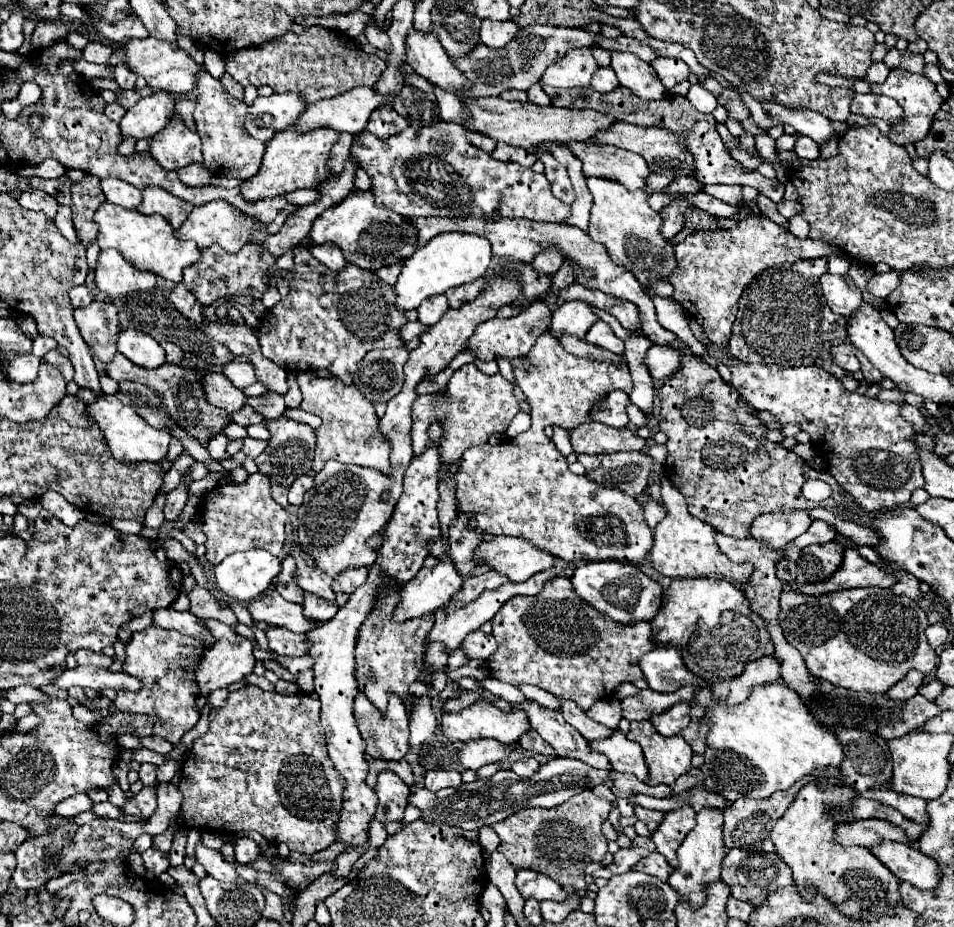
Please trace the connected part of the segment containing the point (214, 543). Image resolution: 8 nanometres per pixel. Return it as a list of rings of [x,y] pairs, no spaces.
[[[255,473],[241,485],[223,485],[207,491],[201,499],[199,511],[203,521],[205,541],[205,559],[213,565],[221,563],[227,555],[245,549],[265,549],[271,555],[281,555],[285,543],[285,521],[287,513],[271,497],[271,483],[267,475]]]

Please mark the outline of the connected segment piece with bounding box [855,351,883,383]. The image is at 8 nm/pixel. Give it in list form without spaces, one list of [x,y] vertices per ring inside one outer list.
[[[855,351],[855,353],[857,353],[857,359],[859,359],[859,363],[861,363],[861,373],[863,373],[863,379],[867,379],[867,381],[871,381],[871,383],[881,381],[881,379],[883,379],[881,371],[877,371],[877,369],[869,363],[869,359],[865,359],[865,355],[863,355],[861,351]]]

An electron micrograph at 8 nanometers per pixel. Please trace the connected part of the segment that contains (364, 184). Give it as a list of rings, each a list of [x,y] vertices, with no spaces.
[[[359,169],[359,171],[355,171],[355,181],[353,181],[353,191],[359,191],[359,189],[363,189],[363,191],[369,191],[369,187],[371,187],[371,177],[363,171],[363,169]]]

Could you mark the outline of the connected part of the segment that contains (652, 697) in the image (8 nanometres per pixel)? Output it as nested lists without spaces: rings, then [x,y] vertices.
[[[685,685],[685,687],[677,689],[675,693],[655,693],[649,689],[641,689],[639,695],[631,695],[621,701],[623,717],[629,721],[651,719],[653,715],[659,715],[681,701],[693,701],[697,689],[701,689],[701,687],[699,685]]]

